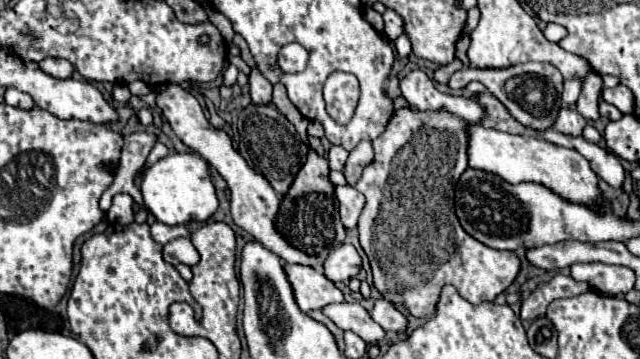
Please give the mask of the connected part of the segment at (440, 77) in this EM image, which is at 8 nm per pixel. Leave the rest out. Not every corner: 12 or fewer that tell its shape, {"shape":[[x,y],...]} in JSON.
{"shape":[[454,59],[446,67],[434,71],[434,79],[438,83],[448,83],[452,73],[462,69],[462,61]]}

